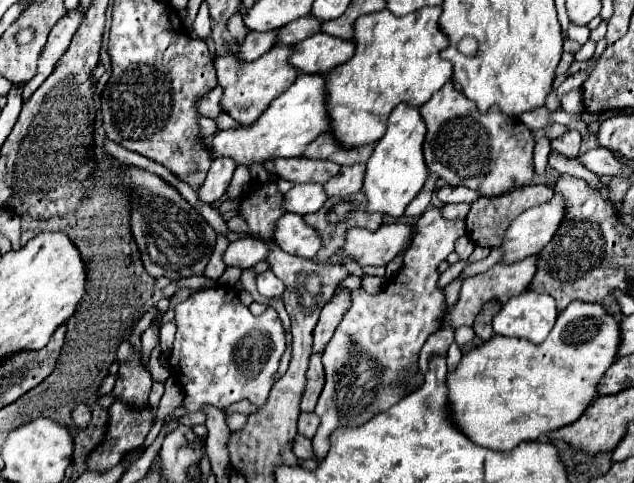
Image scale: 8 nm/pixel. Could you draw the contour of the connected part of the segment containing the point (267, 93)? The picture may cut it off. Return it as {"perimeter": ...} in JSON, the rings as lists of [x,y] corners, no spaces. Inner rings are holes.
{"perimeter":[[[275,45],[269,53],[265,53],[263,57],[251,63],[243,63],[231,57],[217,57],[215,59],[217,83],[223,87],[221,109],[229,113],[233,119],[237,119],[241,125],[255,123],[269,107],[269,103],[277,99],[287,87],[291,87],[291,83],[301,75],[299,71],[295,71],[295,67],[291,67],[291,63],[287,63],[287,59],[291,57],[291,51],[293,47]]]}

